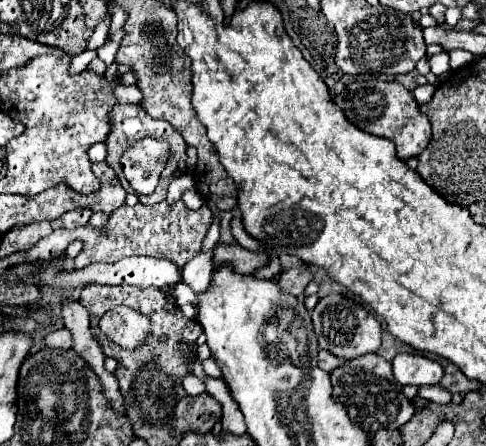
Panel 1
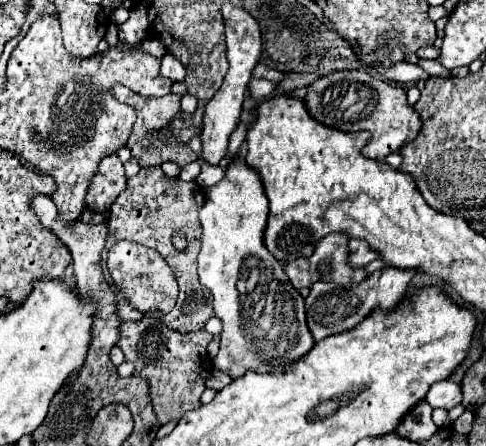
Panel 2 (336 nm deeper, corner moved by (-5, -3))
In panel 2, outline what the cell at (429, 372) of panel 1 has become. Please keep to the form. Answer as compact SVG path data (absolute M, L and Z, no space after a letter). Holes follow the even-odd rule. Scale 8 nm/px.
M445 379L445 381L439 381L439 383L431 385L425 401L431 407L451 409L451 407L455 407L463 401L463 393L461 393L461 387L457 383L453 383L451 379Z

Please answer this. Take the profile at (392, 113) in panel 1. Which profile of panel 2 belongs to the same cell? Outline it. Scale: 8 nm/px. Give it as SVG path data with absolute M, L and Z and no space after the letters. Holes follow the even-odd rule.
M359 69L335 71L315 79L311 85L307 85L307 95L303 97L303 103L315 121L331 129L339 131L367 129L371 133L371 141L363 147L361 153L377 161L385 159L393 151L399 151L399 147L407 139L413 139L413 135L417 135L421 127L419 115L407 103L405 89L399 89L399 85L373 77ZM361 113L365 113L365 121L359 121Z

